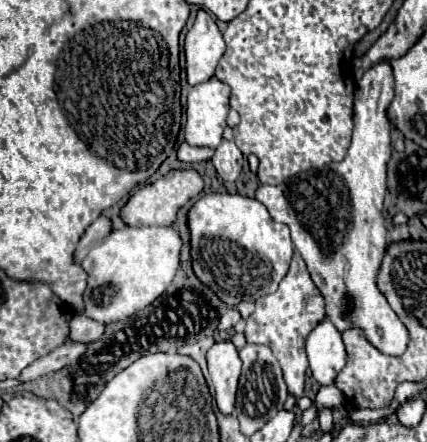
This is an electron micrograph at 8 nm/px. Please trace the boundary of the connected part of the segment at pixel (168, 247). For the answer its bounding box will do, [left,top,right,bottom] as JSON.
[81,226,183,324]

